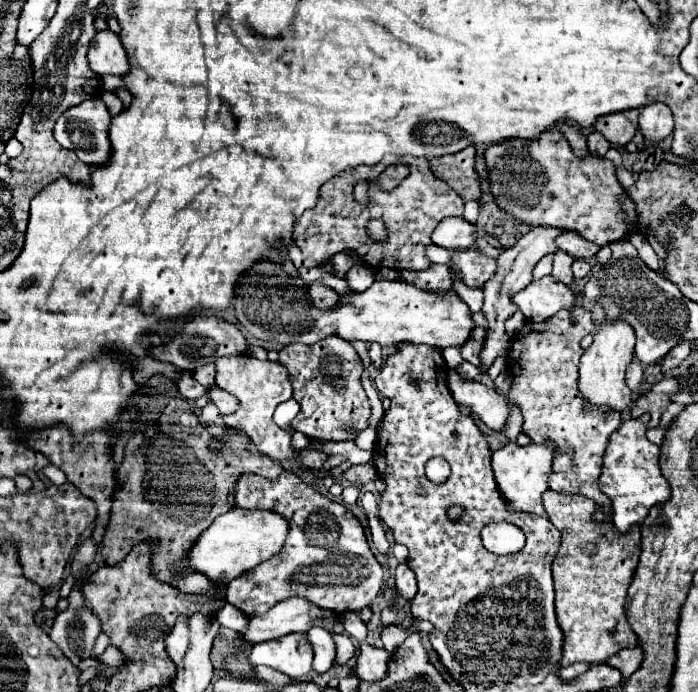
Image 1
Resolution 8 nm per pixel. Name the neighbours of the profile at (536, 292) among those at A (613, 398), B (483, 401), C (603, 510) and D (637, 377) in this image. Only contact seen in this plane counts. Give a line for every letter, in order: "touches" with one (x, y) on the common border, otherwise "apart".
A: apart
B: apart
C: touches (553, 315)
D: apart

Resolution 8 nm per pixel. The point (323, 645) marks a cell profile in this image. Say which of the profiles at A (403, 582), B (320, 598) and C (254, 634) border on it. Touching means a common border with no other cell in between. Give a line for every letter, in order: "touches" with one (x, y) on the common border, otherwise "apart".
A: apart
B: apart
C: touches (318, 626)

